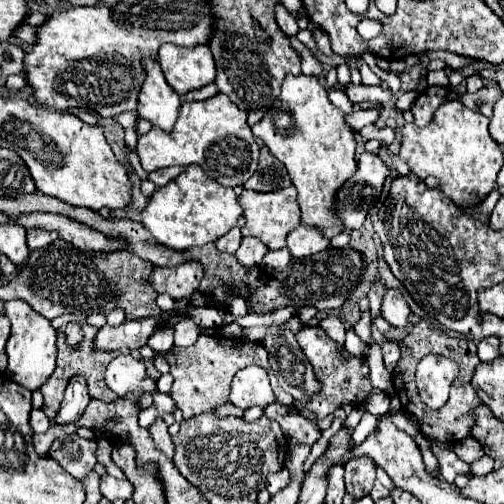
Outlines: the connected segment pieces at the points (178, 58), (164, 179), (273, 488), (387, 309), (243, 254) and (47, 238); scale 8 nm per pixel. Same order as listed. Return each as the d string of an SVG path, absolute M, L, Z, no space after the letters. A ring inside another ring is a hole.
M167 43L159 49L159 65L177 95L195 91L215 79L215 61L207 45L179 47Z
M165 167L165 169L157 169L157 171L149 173L149 179L151 179L157 187L163 187L163 185L167 185L171 179L175 179L179 173L183 173L183 167Z
M287 469L267 475L267 491L269 491L271 495L275 495L277 491L281 491L287 483L289 483L289 471L287 471Z
M387 289L383 301L381 301L381 317L391 327L407 327L409 325L411 309L403 295L397 289Z
M243 237L241 247L237 249L235 257L237 257L239 263L243 263L245 267L255 267L255 265L261 263L261 259L263 259L263 255L265 255L267 251L269 251L269 249L263 247L263 243L261 243L259 239L255 239L255 237Z
M33 227L33 229L27 229L27 245L29 249L41 249L49 243L53 243L57 239L57 235L53 231L47 231L43 227Z

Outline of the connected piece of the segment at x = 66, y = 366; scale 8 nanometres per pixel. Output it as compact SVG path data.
M67 315L55 317L55 319L51 321L51 325L53 325L55 331L57 331L57 367L55 367L55 371L53 371L53 375L51 375L51 379L49 379L49 383L45 383L45 385L41 387L41 393L43 393L43 399L45 399L45 401L43 401L43 411L45 411L45 415L47 415L49 419L53 419L53 417L57 415L59 403L61 403L61 399L63 399L63 391L65 391L69 379L73 379L73 377L85 377L85 379L87 379L87 387L89 387L89 397L91 397L91 399L99 399L99 401L105 401L105 403L117 401L119 397L105 385L105 377L103 377L103 375L105 375L107 363L109 363L111 359L115 359L115 357L119 355L119 351L101 351L101 349L97 349L97 347L95 347L95 333L97 333L97 329L95 329L95 331L89 331L91 325L85 325L85 341L83 341L83 345L81 345L77 351L73 351L73 349L65 343Z

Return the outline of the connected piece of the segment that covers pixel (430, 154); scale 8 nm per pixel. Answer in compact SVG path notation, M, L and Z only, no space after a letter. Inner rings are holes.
M447 101L437 107L427 127L405 125L399 157L424 181L433 175L441 181L441 191L459 207L479 203L495 189L495 179L503 167L503 151L489 135L489 119L463 107L459 101Z

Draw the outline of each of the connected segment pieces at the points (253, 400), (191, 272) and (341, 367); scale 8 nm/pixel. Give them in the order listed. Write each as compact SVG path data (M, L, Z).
M257 365L239 371L231 385L231 403L237 405L239 409L249 409L255 405L267 407L275 403L267 371Z
M183 263L177 267L155 267L151 271L151 285L157 293L167 293L173 299L191 297L203 277L199 263Z
M303 327L303 331L299 331L295 337L297 337L297 343L301 345L303 353L311 361L315 375L323 383L323 395L319 395L319 399L311 399L311 403L299 403L299 407L309 409L317 417L323 419L323 417L331 415L335 409L339 409L341 403L345 403L345 401L351 405L361 405L367 391L371 391L371 387L373 387L369 381L367 361L359 359L359 357L351 357L347 351L343 351L343 355L339 355L339 351L335 351L335 343L331 343L331 339L323 333L321 327Z

